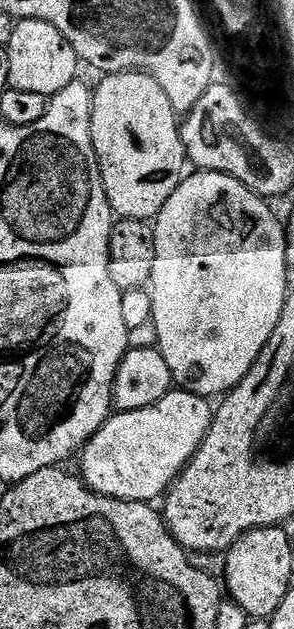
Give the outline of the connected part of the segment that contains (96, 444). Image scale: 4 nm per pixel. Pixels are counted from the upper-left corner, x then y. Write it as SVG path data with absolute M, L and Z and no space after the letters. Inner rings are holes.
M176 388L174 391L167 393L165 399L161 399L153 407L145 407L141 411L129 411L128 413L116 412L114 415L108 417L107 422L101 427L101 431L97 431L97 435L89 438L87 444L81 450L81 458L83 457L81 476L83 481L95 493L100 493L113 499L121 499L122 501L146 501L148 503L158 502L166 494L167 490L170 489L172 483L177 480L184 467L191 462L192 455L198 451L199 445L203 441L203 436L209 431L212 416L213 405L208 398L199 397L196 393L186 393L186 391L180 388Z

